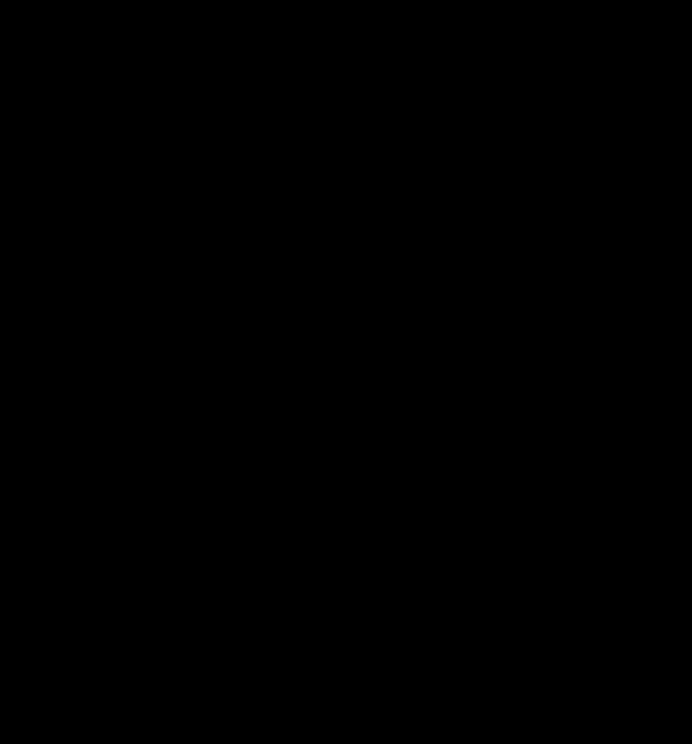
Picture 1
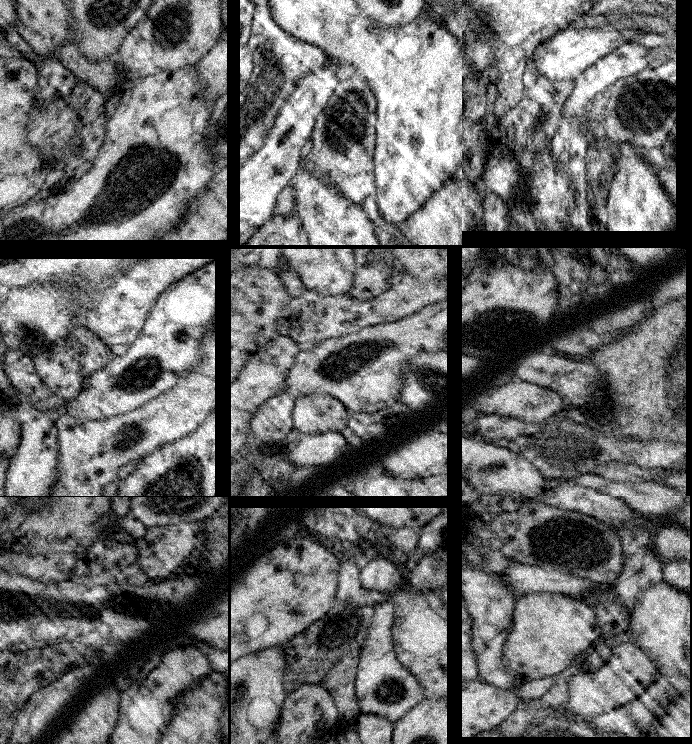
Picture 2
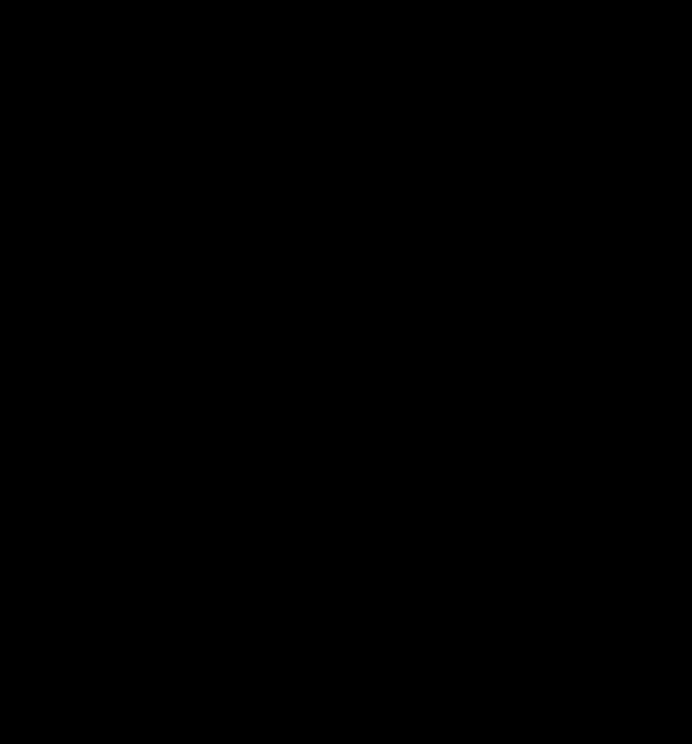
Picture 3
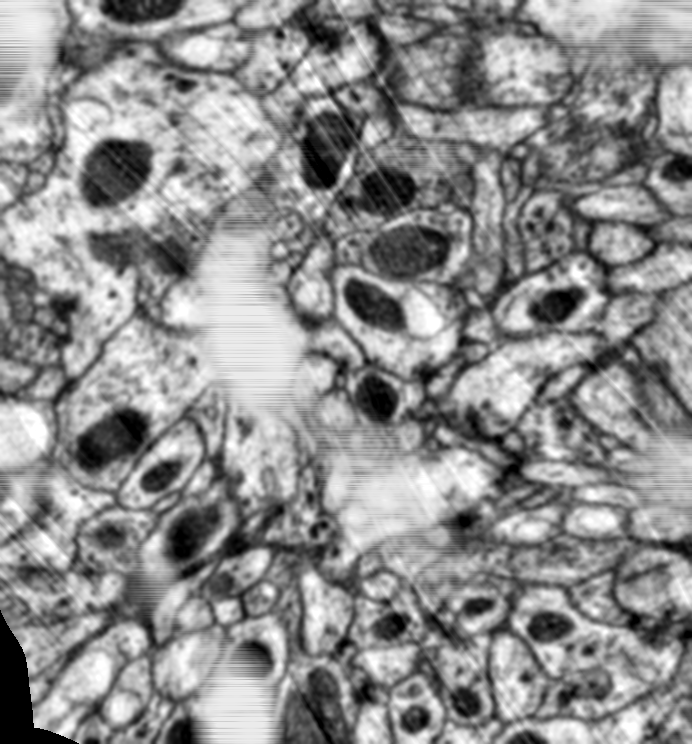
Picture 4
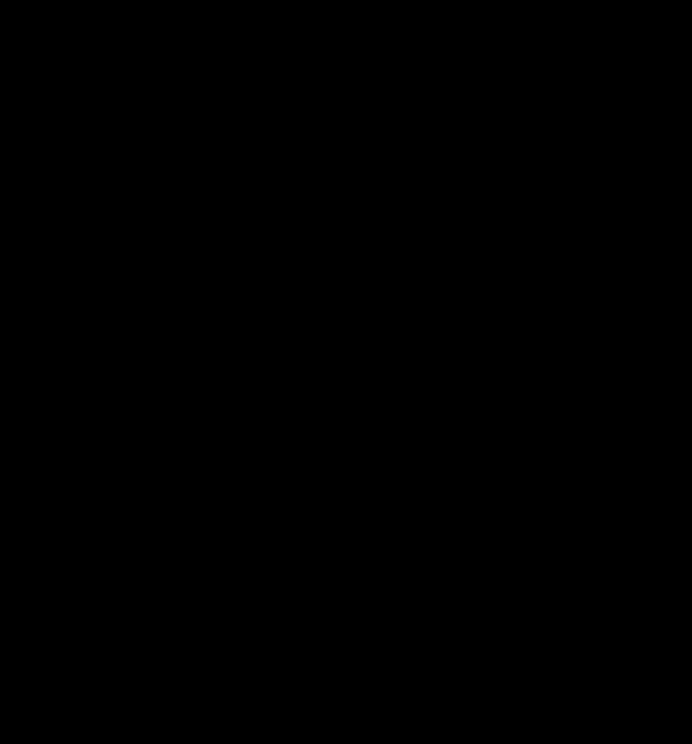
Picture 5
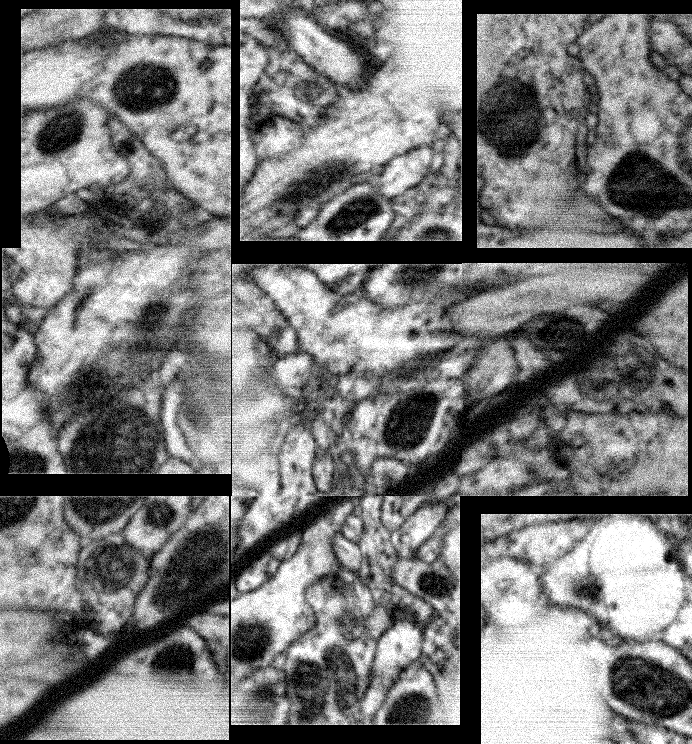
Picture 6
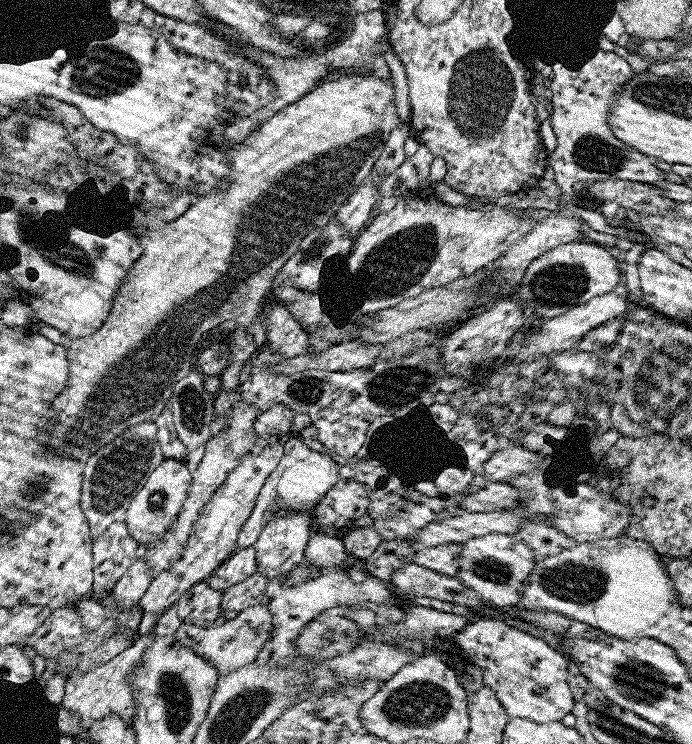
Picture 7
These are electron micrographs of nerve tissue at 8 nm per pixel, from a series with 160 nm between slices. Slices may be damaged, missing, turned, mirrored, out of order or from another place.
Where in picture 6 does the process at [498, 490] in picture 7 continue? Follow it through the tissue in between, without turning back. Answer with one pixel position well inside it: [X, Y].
[501, 479]

